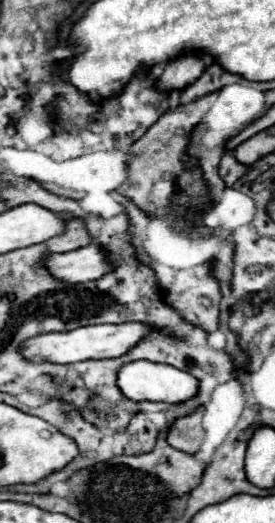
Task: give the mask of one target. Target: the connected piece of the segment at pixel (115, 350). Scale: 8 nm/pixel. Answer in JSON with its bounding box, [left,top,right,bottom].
[22,322,150,364]

